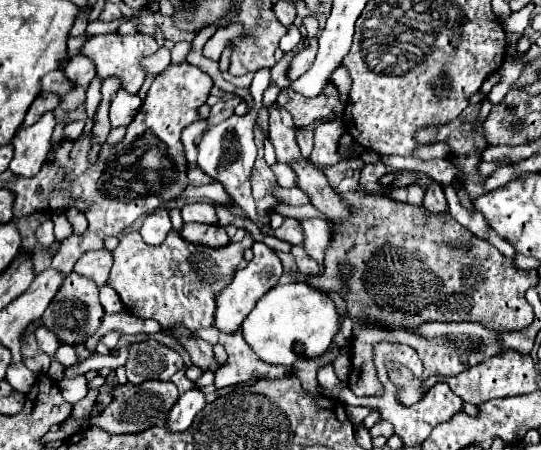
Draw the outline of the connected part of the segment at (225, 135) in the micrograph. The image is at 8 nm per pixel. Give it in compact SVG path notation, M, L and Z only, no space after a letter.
M260 69L254 75L254 81L250 85L249 90L254 99L254 108L248 115L232 115L230 119L222 121L216 127L210 127L202 141L198 143L198 165L202 171L206 171L210 177L218 179L224 183L226 191L232 195L232 199L246 211L250 221L258 219L258 211L256 211L256 201L250 193L250 175L252 175L252 167L254 167L254 159L256 159L256 143L254 143L254 123L256 123L257 112L263 106L262 96L264 91L270 85L270 71L268 69Z

